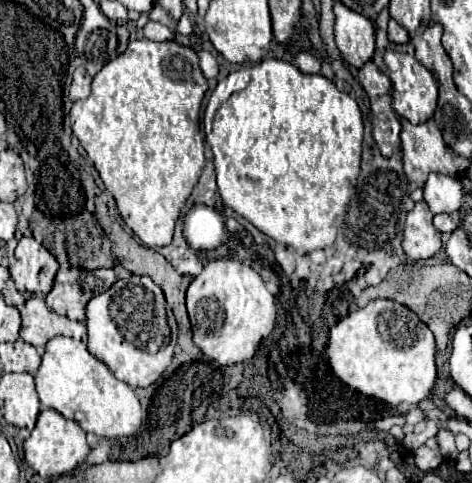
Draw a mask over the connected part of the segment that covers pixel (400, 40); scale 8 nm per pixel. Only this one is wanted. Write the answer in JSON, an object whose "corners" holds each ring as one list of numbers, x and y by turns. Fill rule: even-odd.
{"corners":[[389,20,389,40,396,44,405,44,410,41,410,37,403,26,399,26,395,20]]}

